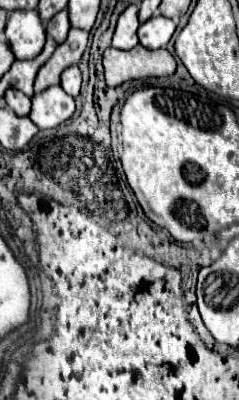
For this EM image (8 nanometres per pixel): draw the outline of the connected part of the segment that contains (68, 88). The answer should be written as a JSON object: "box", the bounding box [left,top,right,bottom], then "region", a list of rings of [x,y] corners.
{"box":[60,65,82,97],"region":[[[78,65],[68,67],[68,69],[62,73],[62,83],[60,83],[60,87],[62,87],[68,95],[76,97],[76,95],[80,93],[80,83],[82,83],[82,77],[80,77]]]}

